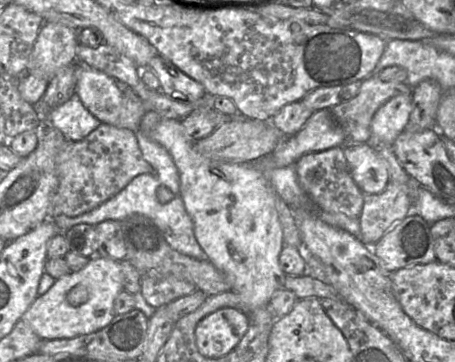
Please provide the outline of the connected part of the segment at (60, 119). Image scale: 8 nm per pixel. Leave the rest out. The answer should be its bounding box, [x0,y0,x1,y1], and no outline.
[48,93,101,141]

